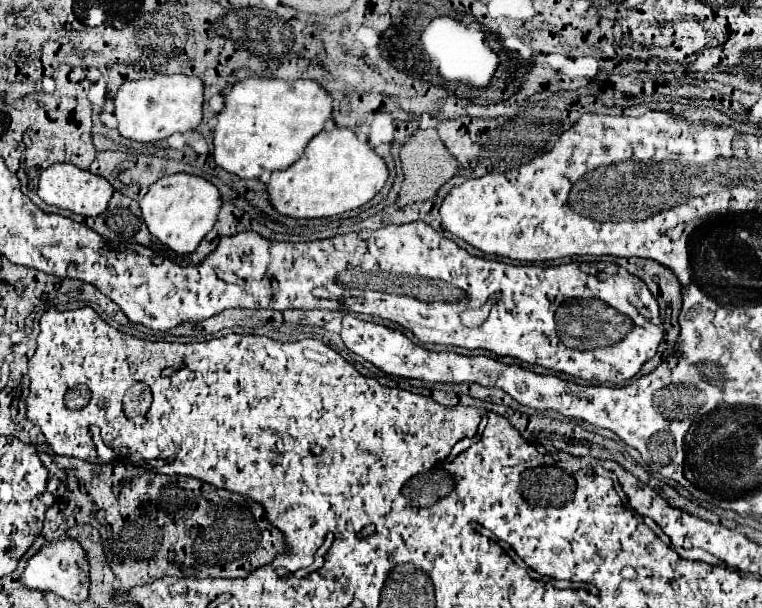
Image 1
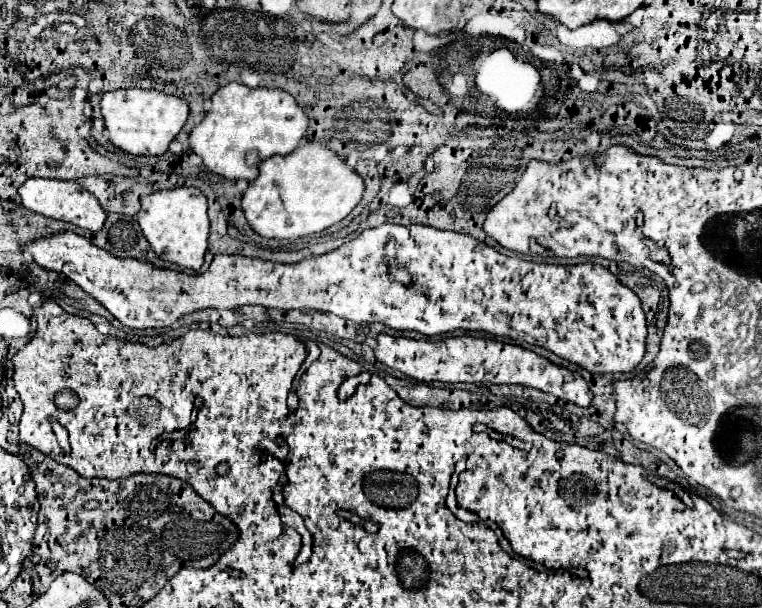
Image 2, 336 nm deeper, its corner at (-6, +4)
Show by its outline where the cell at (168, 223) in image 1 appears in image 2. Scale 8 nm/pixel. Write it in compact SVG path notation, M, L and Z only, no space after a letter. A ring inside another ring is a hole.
M172 188L154 192L142 198L142 208L136 214L138 226L152 250L166 262L180 264L190 270L200 270L204 264L204 254L208 246L208 216L206 216L206 196L198 188Z

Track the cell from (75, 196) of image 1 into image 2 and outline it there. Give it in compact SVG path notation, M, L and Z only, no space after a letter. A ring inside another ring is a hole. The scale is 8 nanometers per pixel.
M30 178L18 188L18 194L22 198L22 206L28 208L30 212L36 212L36 214L42 214L42 216L54 218L54 220L64 220L64 222L70 222L84 230L90 230L90 232L98 232L106 222L106 212L102 210L98 200L76 182Z

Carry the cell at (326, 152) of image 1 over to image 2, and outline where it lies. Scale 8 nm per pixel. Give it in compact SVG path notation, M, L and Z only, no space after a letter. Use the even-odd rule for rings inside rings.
M306 142L288 156L272 156L258 166L258 178L242 194L242 210L252 230L264 238L304 238L344 220L364 194L362 178L332 150Z

